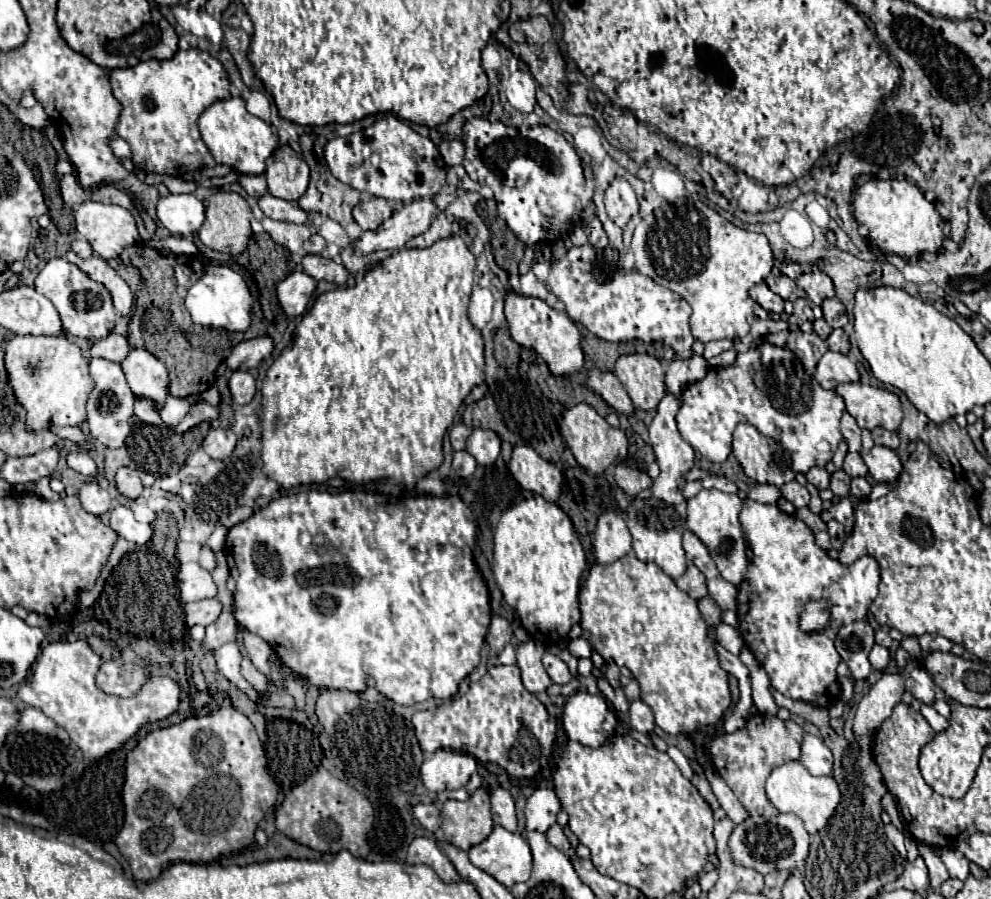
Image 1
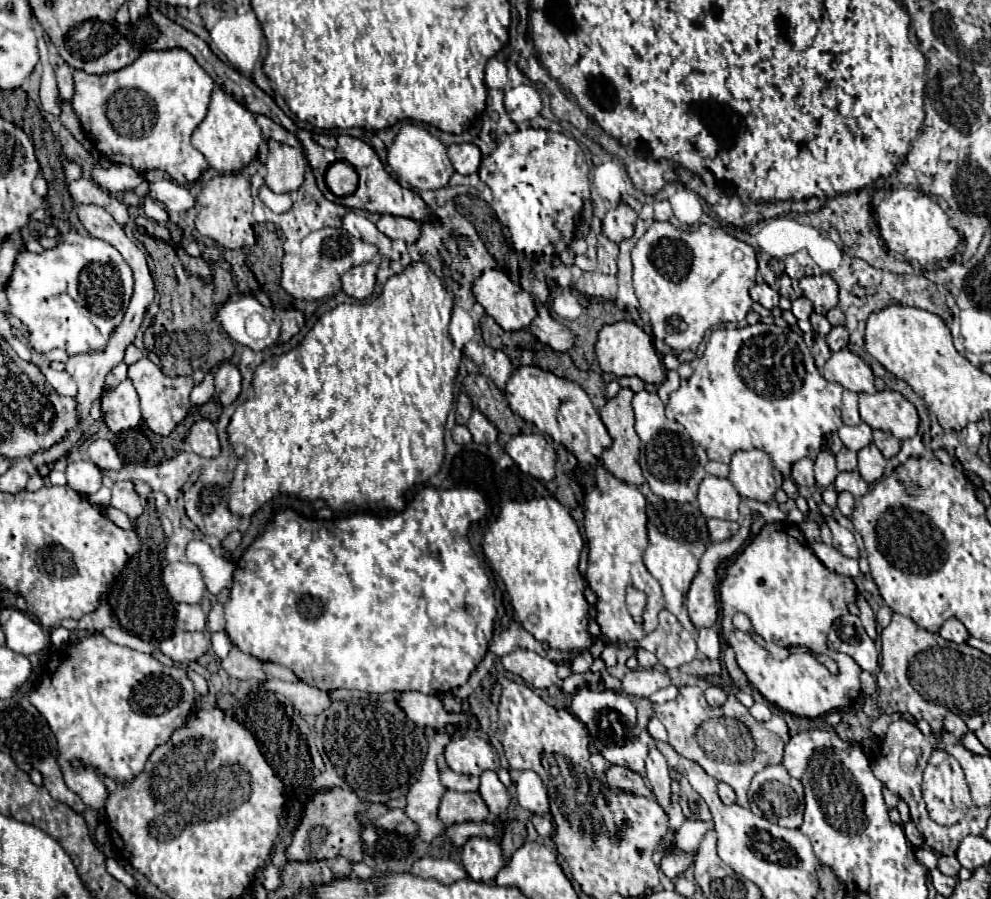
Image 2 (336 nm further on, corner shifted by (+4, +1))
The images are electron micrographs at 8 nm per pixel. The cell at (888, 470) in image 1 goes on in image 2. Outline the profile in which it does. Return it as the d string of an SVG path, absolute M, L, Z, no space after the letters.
M869 444L869 446L861 448L861 450L857 452L857 456L859 456L859 474L863 476L863 480L865 480L867 484L877 482L877 480L883 476L885 464L887 464L887 460L885 460L885 456L879 452L879 448L877 448L875 444Z

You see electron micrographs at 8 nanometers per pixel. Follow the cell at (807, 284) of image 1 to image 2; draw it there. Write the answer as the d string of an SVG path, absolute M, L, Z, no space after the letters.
M819 274L819 276L805 276L803 280L799 280L805 298L809 298L813 302L815 312L819 314L827 314L831 308L837 306L839 298L839 288L835 284L835 280L829 274Z

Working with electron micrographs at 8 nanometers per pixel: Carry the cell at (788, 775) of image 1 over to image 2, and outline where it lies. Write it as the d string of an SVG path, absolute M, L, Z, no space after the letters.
M781 764L767 766L759 774L755 774L753 780L751 780L751 788L749 788L749 808L751 808L751 812L755 812L757 816L763 816L771 822L777 822L779 826L799 828L799 824L803 822L803 808L805 808L803 798L805 796L803 796L801 782L791 778Z

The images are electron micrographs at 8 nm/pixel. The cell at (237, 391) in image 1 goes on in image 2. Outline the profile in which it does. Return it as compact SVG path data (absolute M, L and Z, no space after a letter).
M225 362L221 364L215 374L213 374L213 384L215 384L215 394L223 406L229 406L241 392L241 374L237 366Z

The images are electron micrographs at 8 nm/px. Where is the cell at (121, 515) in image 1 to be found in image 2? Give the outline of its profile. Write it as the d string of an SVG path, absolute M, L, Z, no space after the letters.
M125 480L125 482L115 482L111 488L111 506L119 508L121 512L125 512L131 520L135 520L137 516L141 516L143 512L143 504L139 500L139 494L135 492L133 482Z

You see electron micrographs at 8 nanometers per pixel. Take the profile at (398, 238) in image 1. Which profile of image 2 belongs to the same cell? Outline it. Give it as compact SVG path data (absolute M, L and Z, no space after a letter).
M321 228L311 232L301 242L301 252L285 254L281 260L281 286L285 292L289 292L293 298L301 300L321 300L327 296L333 296L341 290L341 276L351 270L353 266L361 266L371 262L377 256L377 248L373 244L367 244L359 238L353 238L343 228Z

